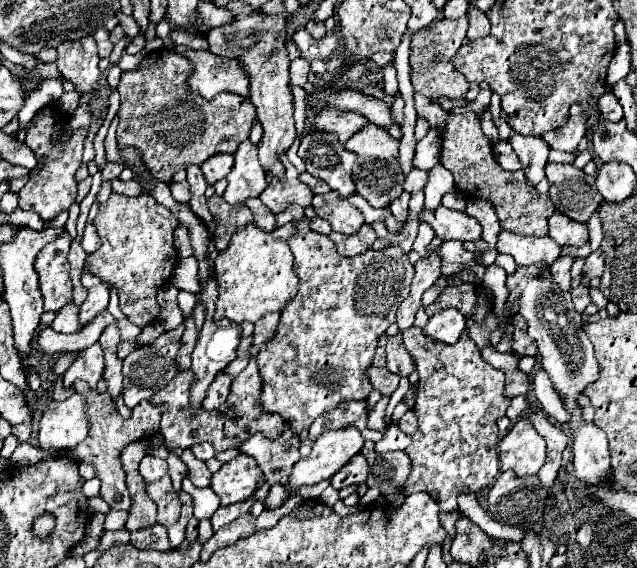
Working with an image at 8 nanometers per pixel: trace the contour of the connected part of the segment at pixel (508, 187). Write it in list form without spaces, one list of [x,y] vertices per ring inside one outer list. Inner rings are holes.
[[[475,112],[455,114],[447,118],[445,134],[443,134],[443,150],[441,150],[441,164],[453,174],[455,186],[471,198],[489,200],[499,216],[501,228],[521,236],[547,236],[549,232],[549,216],[555,212],[553,202],[549,196],[539,196],[533,186],[525,184],[525,176],[521,170],[509,172],[499,166],[493,156],[493,148],[489,138],[481,132],[479,116]],[[547,206],[547,214],[545,214]]]

